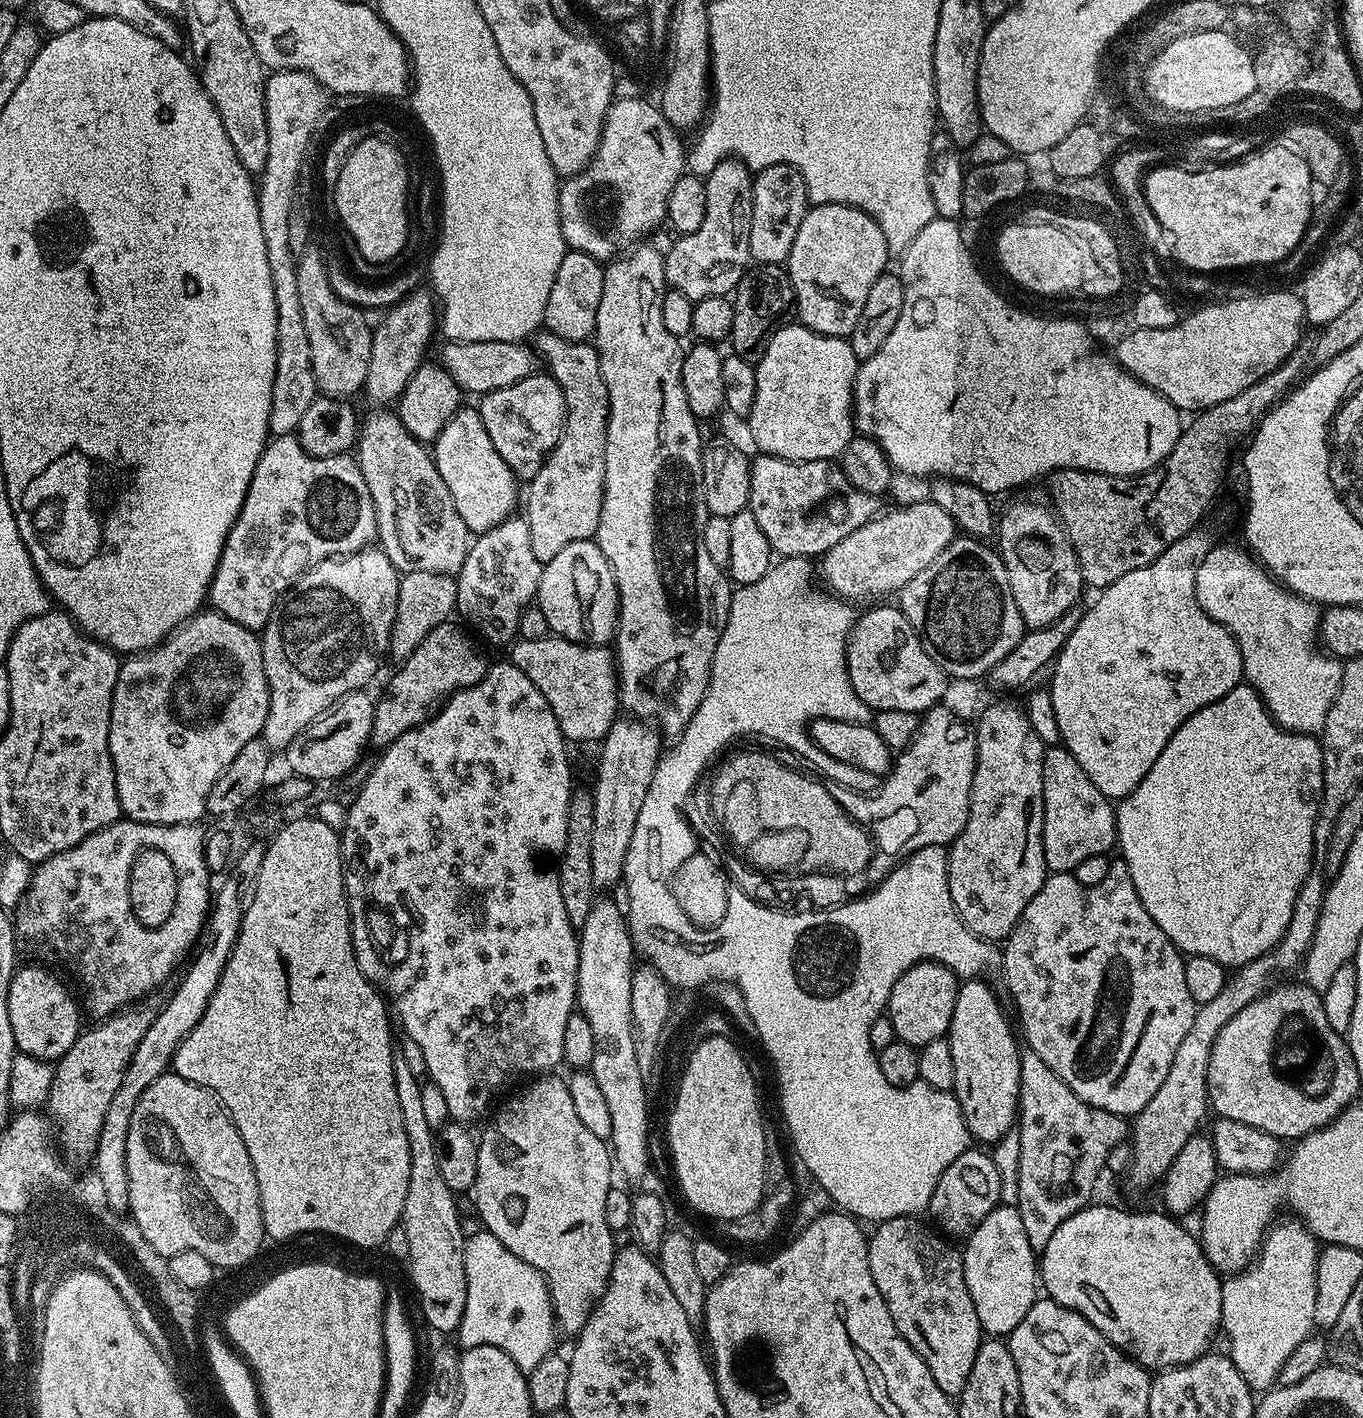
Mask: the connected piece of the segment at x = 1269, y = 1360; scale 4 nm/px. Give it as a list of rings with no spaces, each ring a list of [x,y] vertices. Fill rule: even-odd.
[[[1287,1219],[1273,1223],[1252,1263],[1244,1271],[1229,1275],[1229,1280],[1225,1279],[1220,1285],[1222,1332],[1232,1339],[1230,1355],[1234,1366],[1244,1375],[1256,1394],[1269,1391],[1279,1381],[1282,1366],[1286,1366],[1286,1358],[1290,1358],[1290,1354],[1294,1354],[1302,1341],[1314,1332],[1316,1268],[1322,1248],[1311,1230],[1299,1219]]]

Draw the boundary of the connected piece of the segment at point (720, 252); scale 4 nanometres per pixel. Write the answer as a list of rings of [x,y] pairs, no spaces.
[[[738,159],[720,160],[704,180],[706,186],[706,219],[694,234],[676,238],[664,256],[664,279],[673,292],[686,294],[692,301],[711,296],[728,296],[750,267],[750,214],[752,213],[753,173]]]

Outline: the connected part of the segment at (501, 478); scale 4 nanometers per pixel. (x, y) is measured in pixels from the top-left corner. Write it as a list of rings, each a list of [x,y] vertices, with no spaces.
[[[461,406],[452,415],[450,422],[442,426],[438,438],[434,442],[434,459],[438,466],[438,474],[442,474],[442,482],[446,482],[446,490],[450,490],[450,498],[454,498],[454,506],[458,506],[458,514],[462,514],[462,522],[466,522],[469,533],[489,532],[494,526],[509,519],[512,512],[517,511],[516,487],[518,481],[515,474],[502,462],[502,454],[494,450],[494,442],[490,442],[490,434],[486,434],[486,426],[482,422],[479,411],[475,407]]]

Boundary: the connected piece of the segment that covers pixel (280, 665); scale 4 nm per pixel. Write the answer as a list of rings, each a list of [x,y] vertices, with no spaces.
[[[369,546],[349,556],[338,556],[315,564],[277,603],[262,630],[264,669],[268,679],[268,713],[262,739],[269,749],[283,750],[307,726],[323,716],[348,692],[368,686],[380,668],[380,659],[389,651],[392,623],[401,573],[379,547]]]

